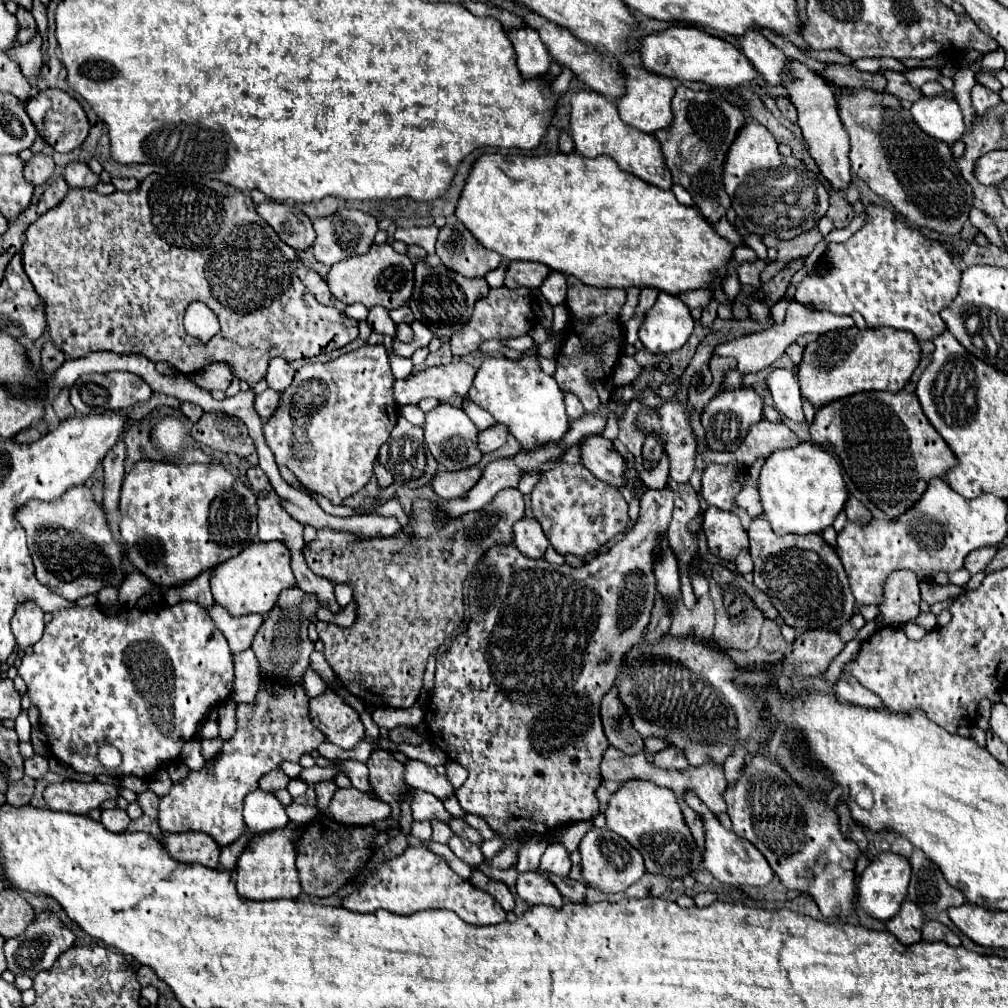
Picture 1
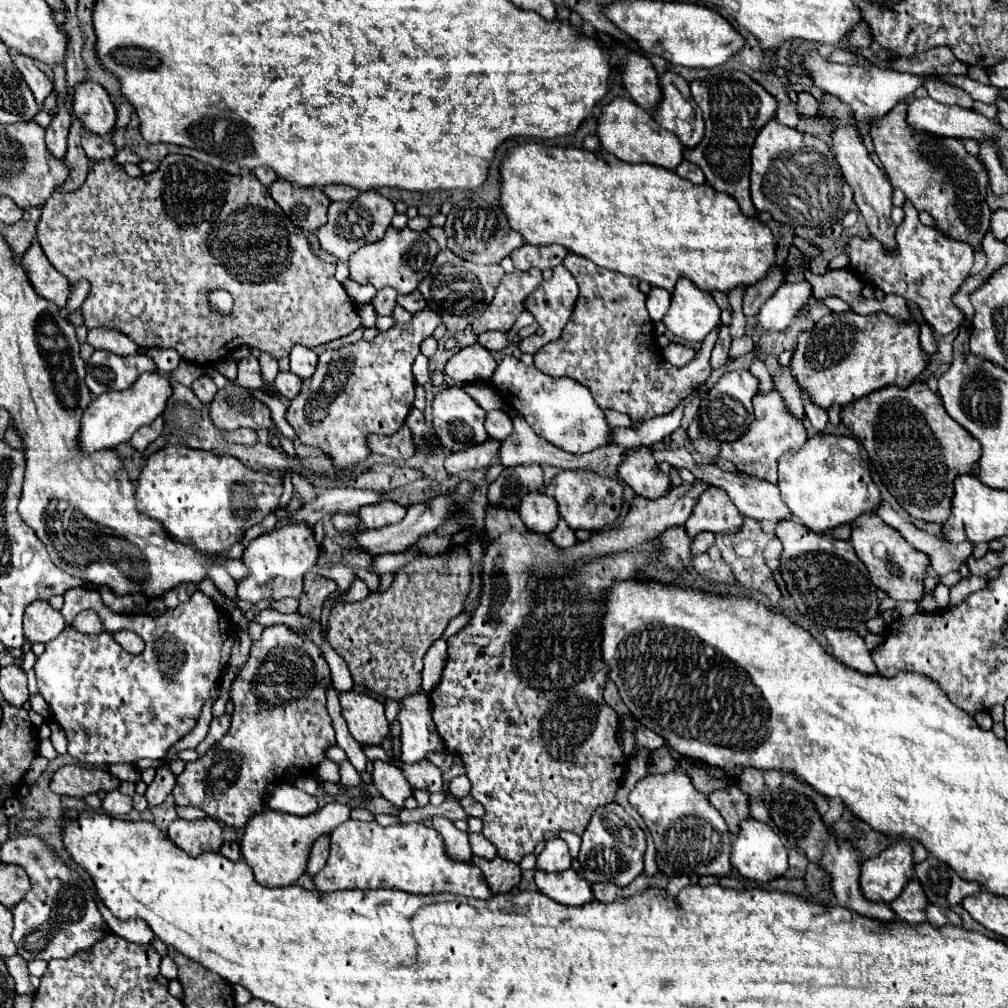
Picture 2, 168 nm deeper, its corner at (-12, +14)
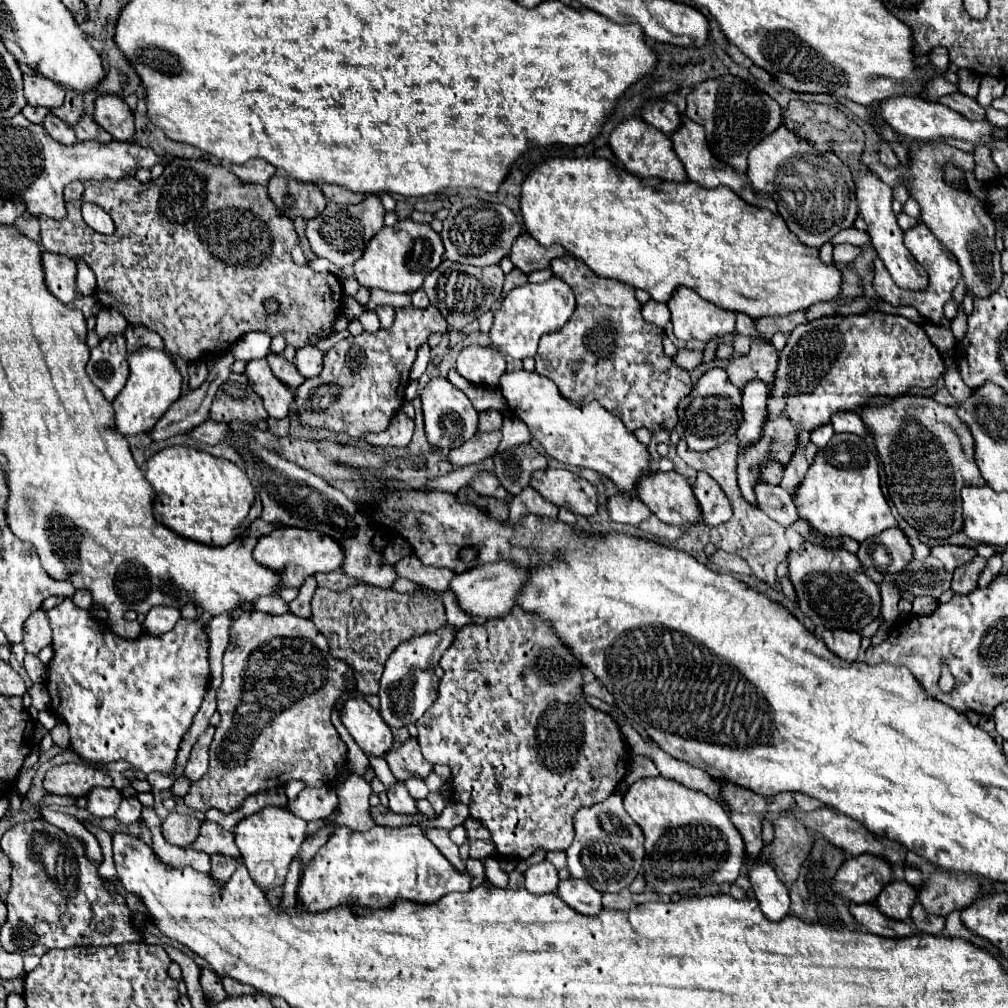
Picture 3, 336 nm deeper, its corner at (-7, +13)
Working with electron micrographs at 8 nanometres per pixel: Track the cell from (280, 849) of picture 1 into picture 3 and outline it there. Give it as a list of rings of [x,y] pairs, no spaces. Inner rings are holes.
[[[265,806],[263,810],[243,818],[235,826],[235,844],[239,846],[239,850],[243,854],[243,862],[249,870],[251,878],[253,880],[255,878],[254,882],[257,882],[263,890],[273,890],[277,886],[283,886],[289,864],[297,856],[297,852],[305,840],[305,830],[307,830],[307,822],[303,818],[291,814],[287,808],[277,808],[277,806]],[[261,864],[273,866],[273,869],[267,870],[267,874],[264,874],[264,880],[267,882],[257,880],[257,866],[261,866]]]

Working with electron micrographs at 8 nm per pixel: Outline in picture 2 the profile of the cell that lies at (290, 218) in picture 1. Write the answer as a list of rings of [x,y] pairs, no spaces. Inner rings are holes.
[[[278,179],[270,185],[270,197],[284,209],[292,223],[304,231],[318,231],[326,223],[330,201],[318,187],[294,187]]]

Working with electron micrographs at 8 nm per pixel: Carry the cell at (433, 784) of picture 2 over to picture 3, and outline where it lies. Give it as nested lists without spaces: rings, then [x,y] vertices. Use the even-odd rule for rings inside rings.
[[[409,738],[407,742],[403,742],[399,750],[391,750],[389,754],[385,754],[385,760],[387,760],[393,776],[399,782],[403,782],[411,776],[425,778],[433,770],[433,764],[423,758],[421,748],[415,738]]]

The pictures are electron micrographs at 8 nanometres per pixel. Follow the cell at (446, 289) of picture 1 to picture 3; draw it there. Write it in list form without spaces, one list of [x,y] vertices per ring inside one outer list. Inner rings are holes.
[[[443,260],[439,268],[435,268],[427,278],[425,278],[425,292],[431,300],[431,306],[439,308],[439,312],[445,316],[447,324],[451,330],[461,330],[473,320],[477,320],[481,314],[489,312],[495,302],[501,298],[501,288],[503,288],[505,274],[499,268],[499,264],[477,268],[477,266],[467,266],[451,260]]]

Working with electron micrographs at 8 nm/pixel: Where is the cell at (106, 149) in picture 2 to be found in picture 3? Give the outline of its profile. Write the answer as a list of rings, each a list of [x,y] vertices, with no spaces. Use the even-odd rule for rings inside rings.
[[[83,114],[79,122],[75,124],[75,132],[79,140],[99,140],[99,142],[111,142],[111,134],[107,134],[89,114]]]

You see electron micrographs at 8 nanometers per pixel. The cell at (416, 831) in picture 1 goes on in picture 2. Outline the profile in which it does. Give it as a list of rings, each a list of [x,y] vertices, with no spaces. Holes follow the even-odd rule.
[[[432,817],[432,823],[434,823],[434,829],[444,837],[448,855],[452,859],[472,861],[472,851],[470,851],[470,845],[468,845],[468,833],[466,833],[466,845],[464,845],[464,833],[458,831],[452,825],[452,821],[448,821],[446,817]]]

